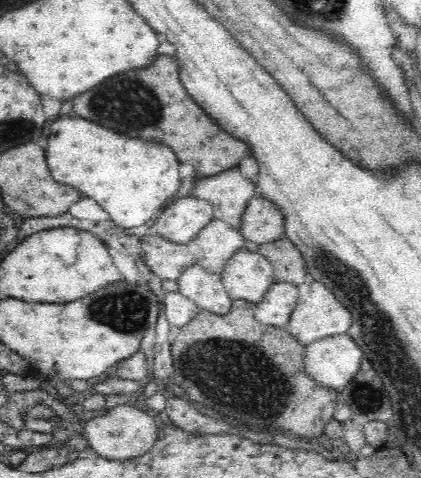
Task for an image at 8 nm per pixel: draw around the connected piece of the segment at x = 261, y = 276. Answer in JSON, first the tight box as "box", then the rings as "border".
{"box":[221,248,273,303],"border":[[[244,248],[225,264],[221,279],[232,300],[259,303],[273,283],[273,266],[259,251]]]}

